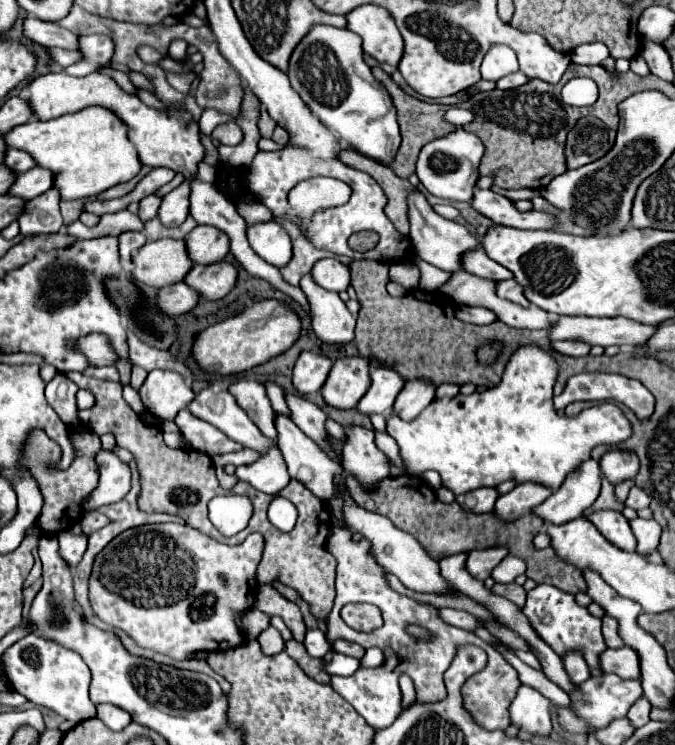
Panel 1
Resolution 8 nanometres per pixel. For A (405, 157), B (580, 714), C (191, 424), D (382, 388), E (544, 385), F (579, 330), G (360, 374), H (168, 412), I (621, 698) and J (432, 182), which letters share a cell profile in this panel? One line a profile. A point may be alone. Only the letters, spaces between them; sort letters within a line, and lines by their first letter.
A
B I
C
D
E
F
G
H
J

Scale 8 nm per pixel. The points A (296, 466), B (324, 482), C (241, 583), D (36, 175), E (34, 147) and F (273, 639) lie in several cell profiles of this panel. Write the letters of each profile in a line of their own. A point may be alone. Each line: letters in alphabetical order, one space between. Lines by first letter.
A B
C
D
E
F

